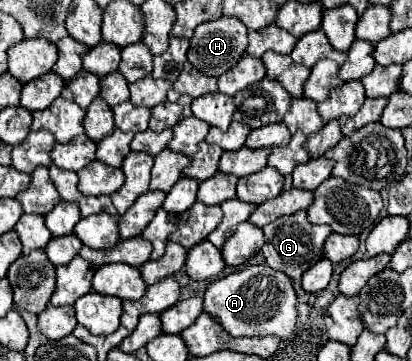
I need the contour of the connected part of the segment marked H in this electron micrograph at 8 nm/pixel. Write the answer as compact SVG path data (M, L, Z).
M223 16L215 22L205 22L195 28L195 36L191 38L187 58L205 76L221 76L233 64L237 64L237 60L245 54L245 48L247 48L247 28L237 18Z

